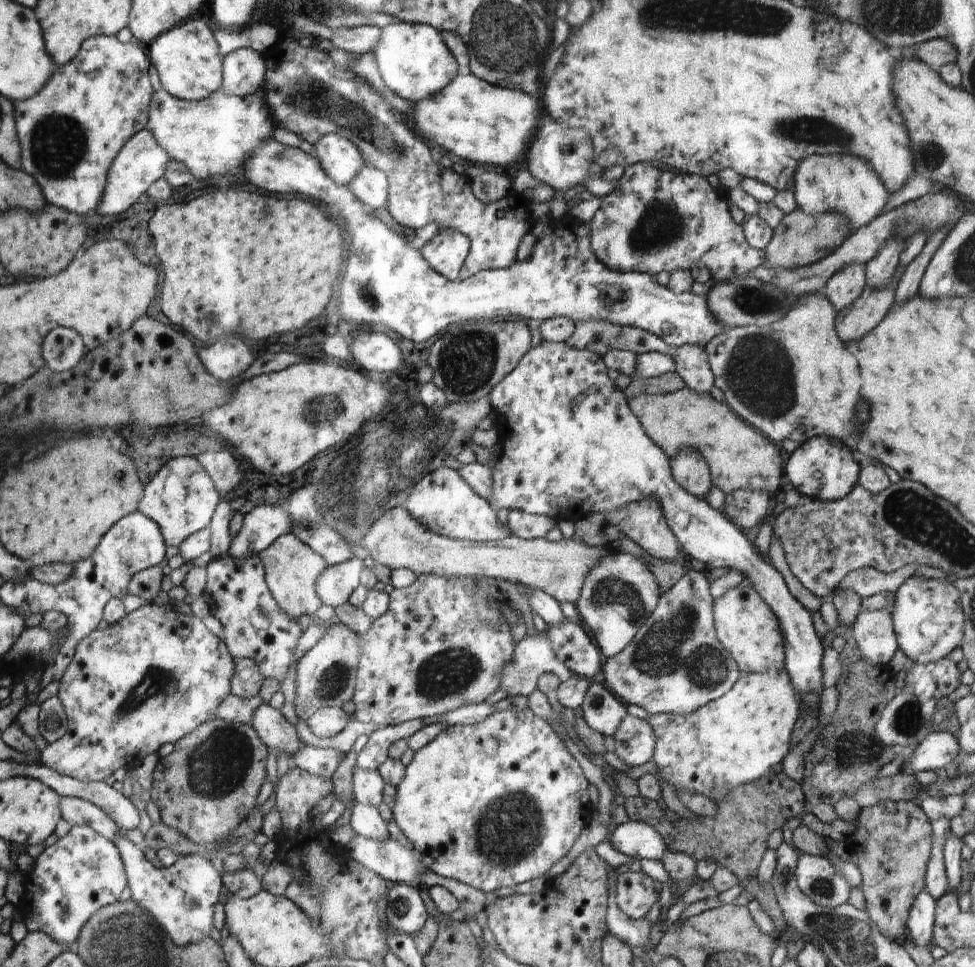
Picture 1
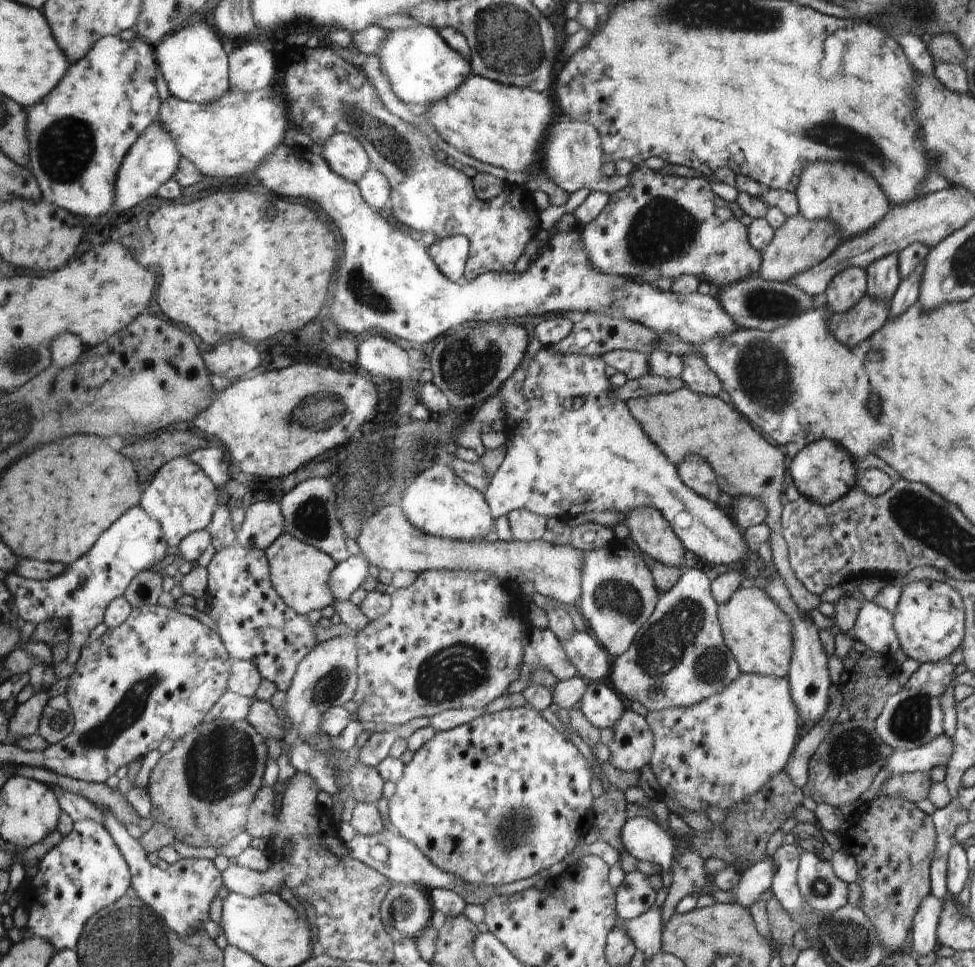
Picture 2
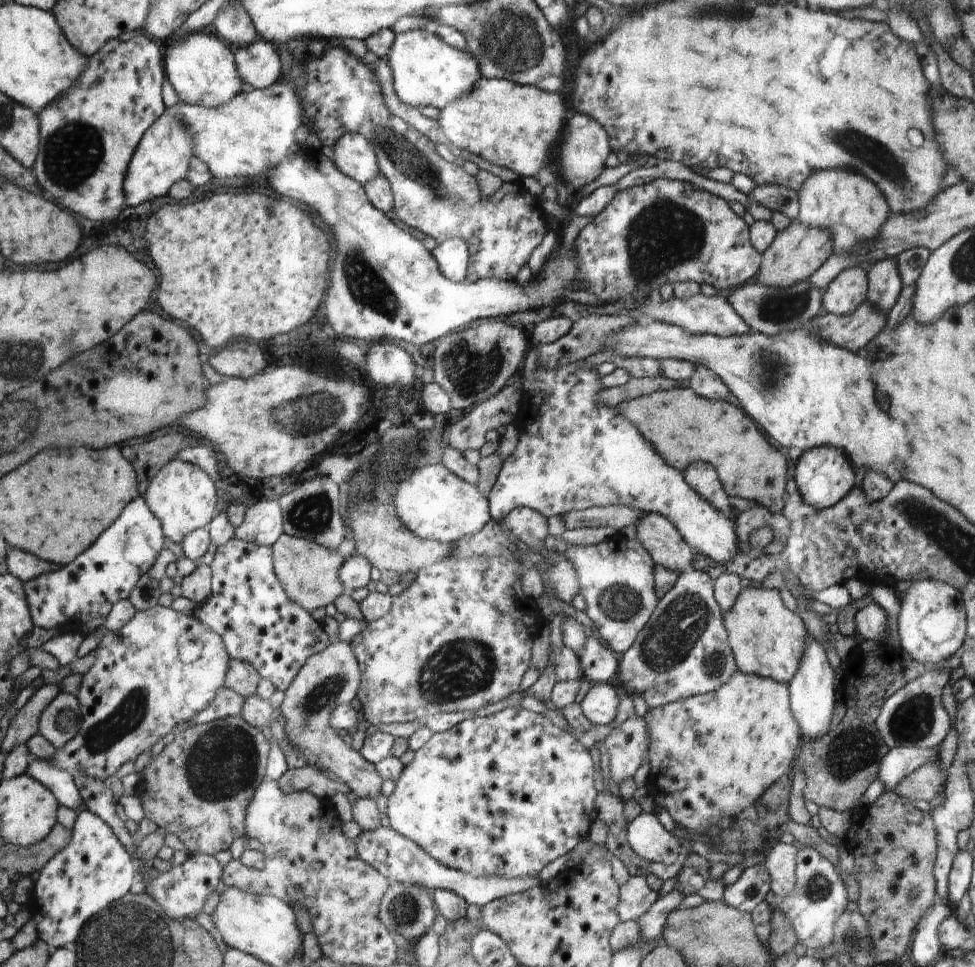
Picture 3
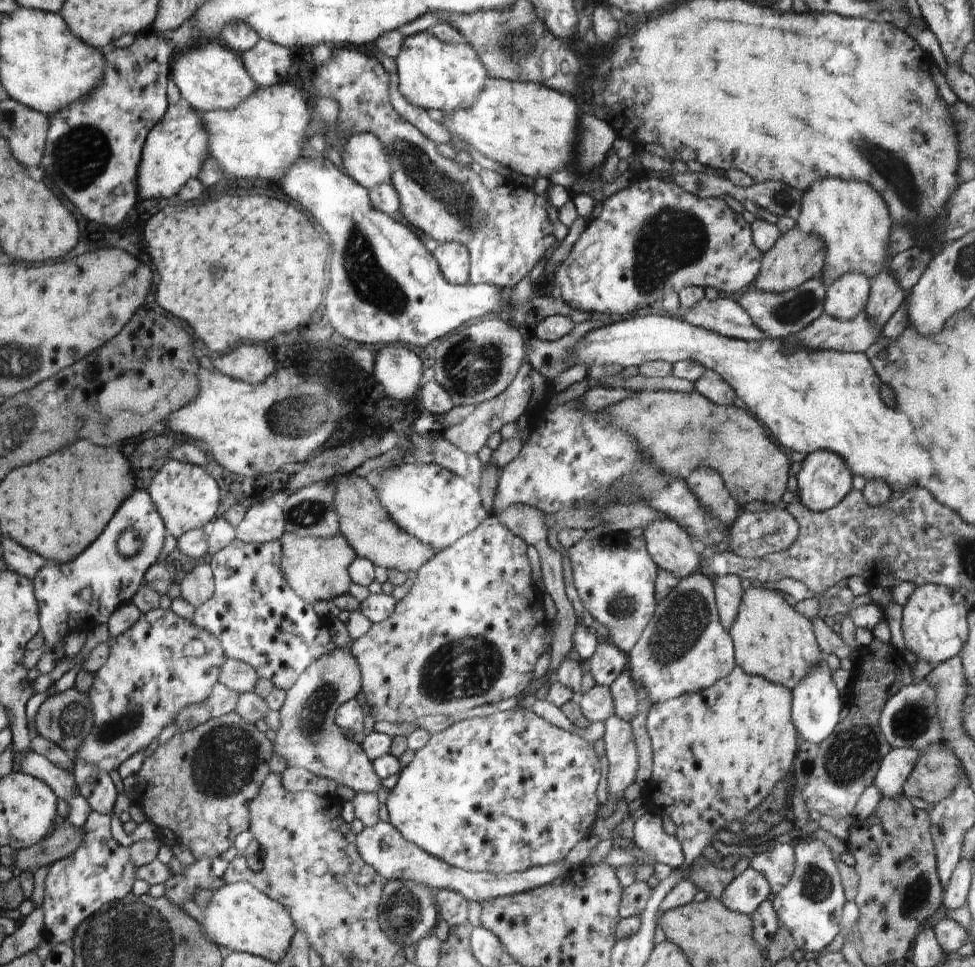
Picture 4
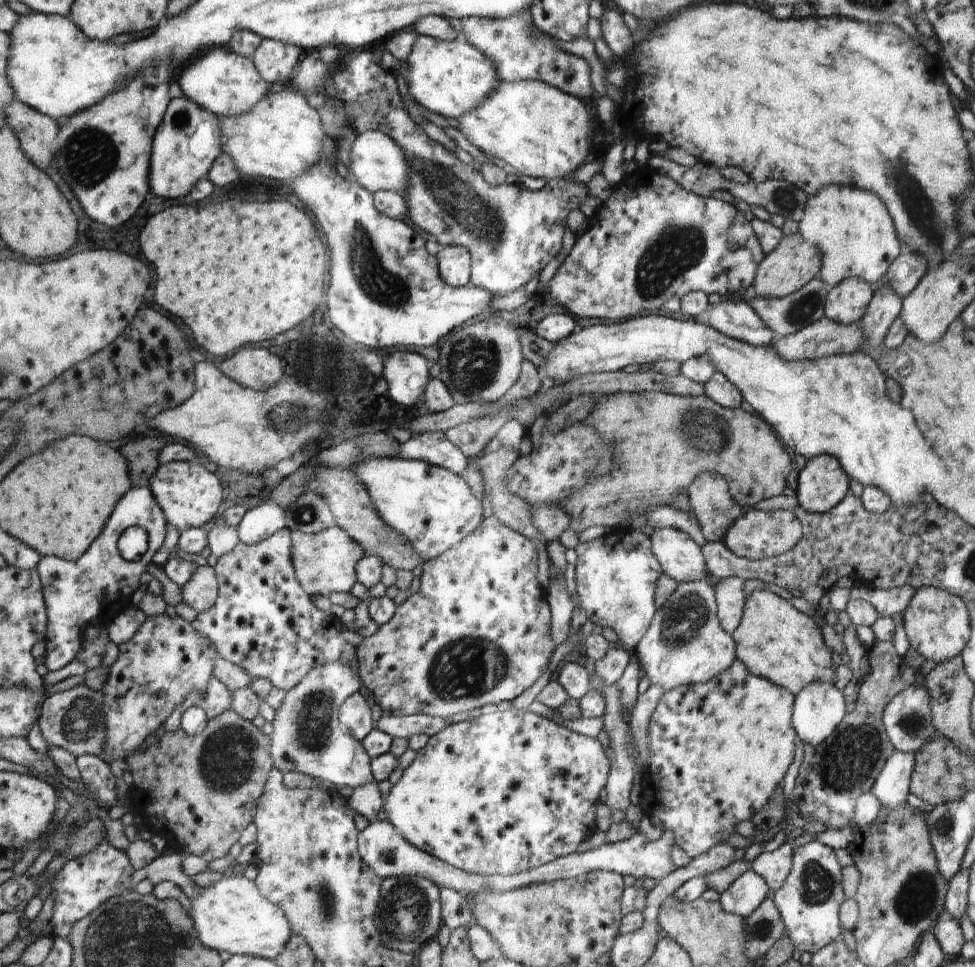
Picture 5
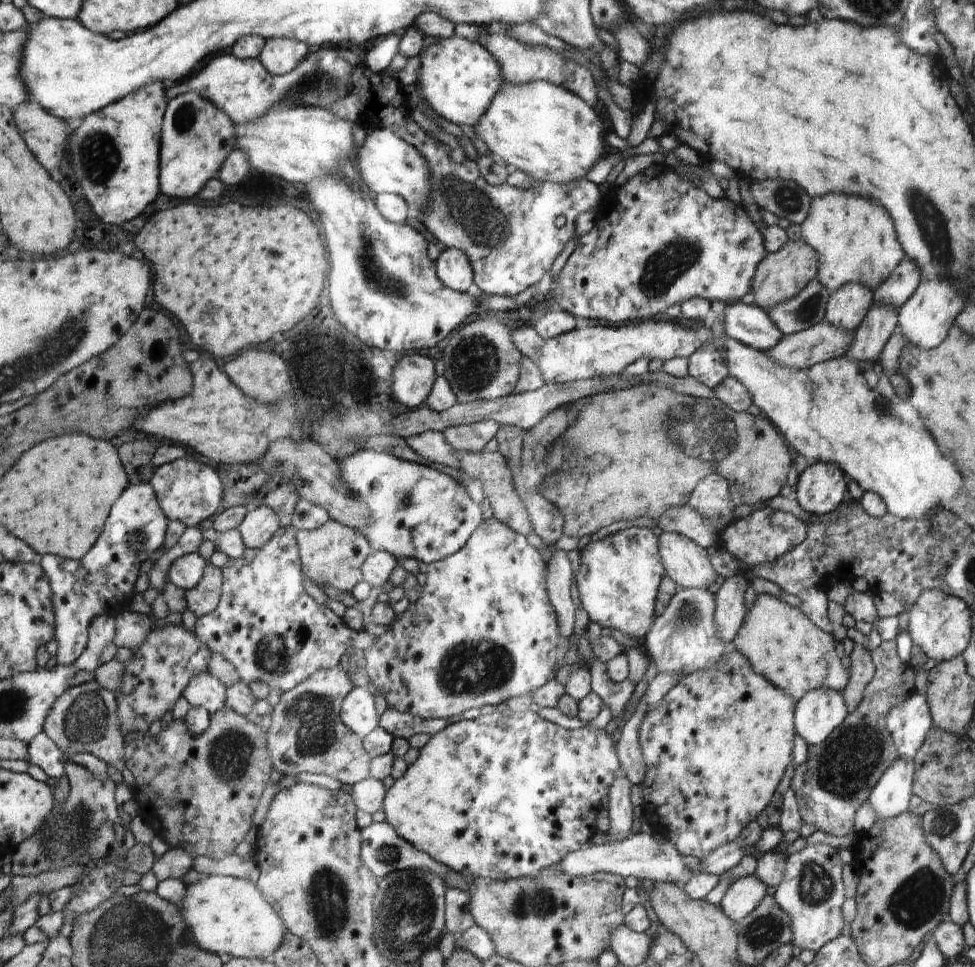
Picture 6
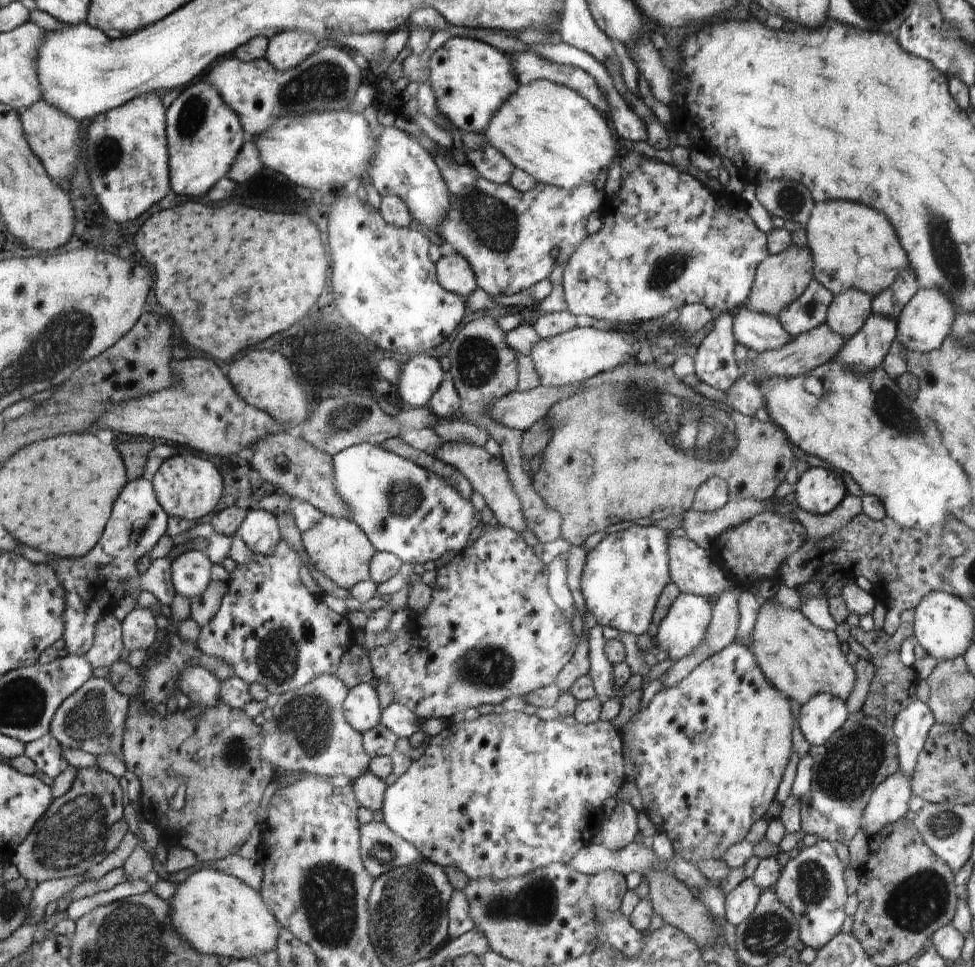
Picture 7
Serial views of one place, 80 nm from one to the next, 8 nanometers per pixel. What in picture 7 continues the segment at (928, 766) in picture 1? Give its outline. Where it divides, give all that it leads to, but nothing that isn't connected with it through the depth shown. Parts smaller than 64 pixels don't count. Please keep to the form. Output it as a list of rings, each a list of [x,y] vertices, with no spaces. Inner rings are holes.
[[[900,768],[896,769],[890,776],[887,776],[873,791],[862,816],[861,827],[868,836],[878,832],[887,824],[896,822],[908,812],[908,801],[912,796],[910,778]]]

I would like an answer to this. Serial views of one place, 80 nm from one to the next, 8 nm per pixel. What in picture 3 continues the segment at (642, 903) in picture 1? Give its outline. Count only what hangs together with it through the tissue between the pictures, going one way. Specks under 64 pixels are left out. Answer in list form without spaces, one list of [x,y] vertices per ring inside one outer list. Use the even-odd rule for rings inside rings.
[[[631,876],[620,886],[618,916],[620,922],[637,921],[659,896],[646,883],[645,876]]]

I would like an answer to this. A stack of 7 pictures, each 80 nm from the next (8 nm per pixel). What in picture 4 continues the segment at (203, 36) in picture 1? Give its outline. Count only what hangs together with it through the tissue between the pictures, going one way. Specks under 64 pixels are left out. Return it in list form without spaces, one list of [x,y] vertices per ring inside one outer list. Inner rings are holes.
[[[212,40],[197,48],[186,50],[174,58],[174,84],[181,92],[182,101],[188,103],[195,111],[230,110],[246,102],[258,86],[250,72],[246,70],[242,54],[220,46]]]

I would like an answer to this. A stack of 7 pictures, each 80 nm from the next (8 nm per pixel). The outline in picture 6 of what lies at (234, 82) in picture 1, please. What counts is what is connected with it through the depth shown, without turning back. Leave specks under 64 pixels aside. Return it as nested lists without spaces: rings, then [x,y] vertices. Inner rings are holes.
[[[272,37],[266,39],[258,58],[270,74],[285,75],[292,72],[308,56],[308,45],[296,39]]]

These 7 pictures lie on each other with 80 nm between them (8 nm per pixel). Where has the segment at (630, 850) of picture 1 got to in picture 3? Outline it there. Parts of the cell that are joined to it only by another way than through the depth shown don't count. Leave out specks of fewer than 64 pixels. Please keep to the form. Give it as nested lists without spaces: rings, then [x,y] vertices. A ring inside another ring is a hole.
[[[654,812],[640,813],[627,824],[626,834],[632,850],[649,863],[660,862],[670,866],[678,858],[679,840],[662,827]]]

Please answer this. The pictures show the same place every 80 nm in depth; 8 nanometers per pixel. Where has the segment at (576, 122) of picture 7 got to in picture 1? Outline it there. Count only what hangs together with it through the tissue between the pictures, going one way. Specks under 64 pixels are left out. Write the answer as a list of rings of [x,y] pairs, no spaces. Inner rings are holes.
[[[471,72],[458,74],[435,95],[409,103],[412,111],[406,118],[440,153],[471,164],[495,164],[504,169],[524,158],[540,114],[537,95],[491,85]]]

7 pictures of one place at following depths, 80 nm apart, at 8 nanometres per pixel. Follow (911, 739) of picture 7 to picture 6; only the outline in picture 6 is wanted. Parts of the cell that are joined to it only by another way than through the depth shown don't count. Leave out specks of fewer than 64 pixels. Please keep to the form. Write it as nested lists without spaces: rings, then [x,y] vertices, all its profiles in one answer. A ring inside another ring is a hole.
[[[912,691],[887,714],[885,727],[902,759],[913,759],[933,727],[927,697]]]

